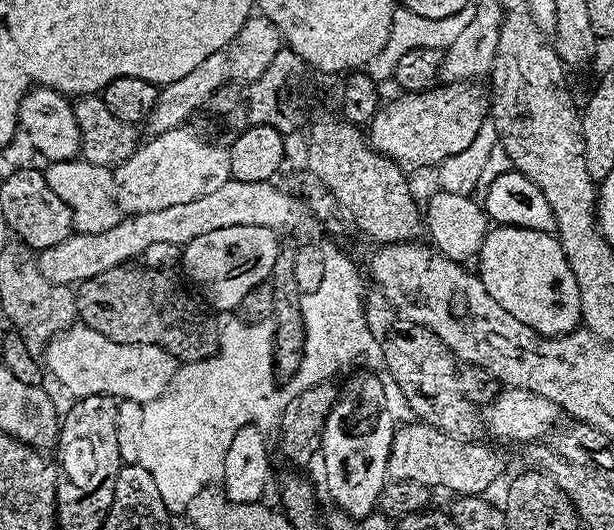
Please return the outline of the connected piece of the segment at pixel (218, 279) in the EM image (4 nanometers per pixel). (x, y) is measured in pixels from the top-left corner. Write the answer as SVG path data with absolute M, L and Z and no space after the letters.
M259 225L226 226L225 229L212 230L209 234L193 238L181 248L181 265L187 271L187 276L203 291L203 296L219 312L229 313L235 310L255 286L266 281L273 270L274 259L277 258L281 241L278 240L276 229Z

